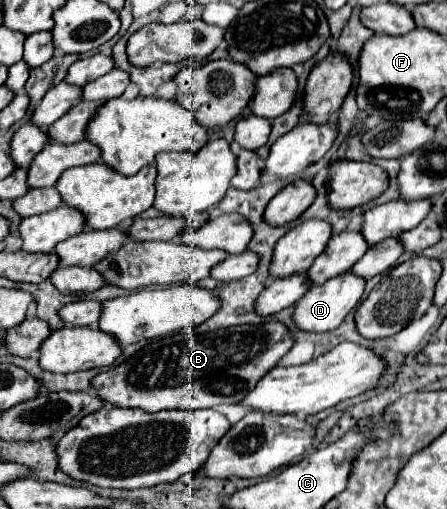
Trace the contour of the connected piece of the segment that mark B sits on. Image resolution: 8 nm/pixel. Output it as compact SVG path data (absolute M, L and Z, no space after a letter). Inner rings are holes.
M278 321L228 327L212 333L184 329L184 333L172 333L168 337L150 341L120 365L114 365L108 371L98 373L90 381L90 385L92 389L96 389L96 395L104 403L110 403L114 407L138 407L148 413L160 409L206 409L222 403L240 403L246 397L246 393L254 387L254 383L258 383L292 349L292 345L292 335Z

